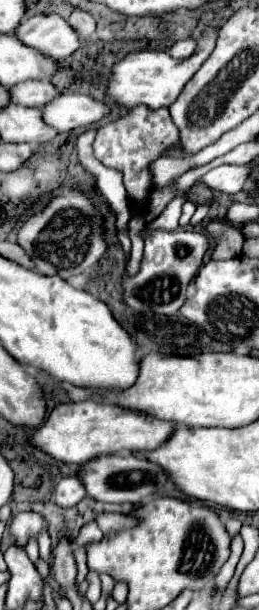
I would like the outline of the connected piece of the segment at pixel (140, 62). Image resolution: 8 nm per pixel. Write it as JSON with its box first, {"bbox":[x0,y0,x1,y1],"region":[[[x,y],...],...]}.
{"bbox":[108,28,216,110],"region":[[[210,28],[198,40],[196,52],[186,60],[174,60],[169,54],[160,52],[160,50],[132,52],[132,54],[124,56],[118,64],[114,64],[112,78],[110,78],[110,84],[108,84],[108,96],[114,102],[118,102],[122,106],[128,106],[128,108],[134,108],[138,104],[146,104],[154,110],[160,108],[160,106],[170,106],[178,98],[178,94],[186,86],[186,82],[198,72],[198,68],[204,64],[204,60],[212,54],[214,44],[216,44],[216,32]]]}

